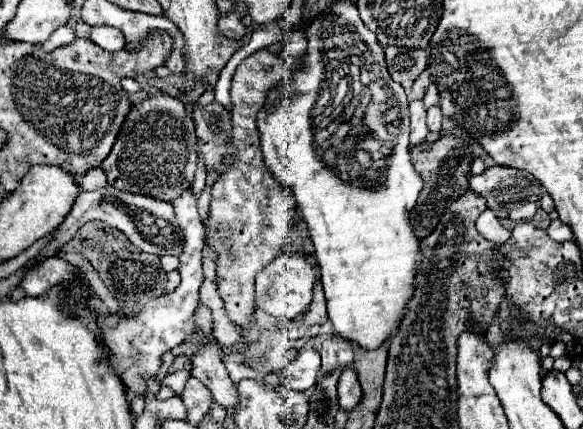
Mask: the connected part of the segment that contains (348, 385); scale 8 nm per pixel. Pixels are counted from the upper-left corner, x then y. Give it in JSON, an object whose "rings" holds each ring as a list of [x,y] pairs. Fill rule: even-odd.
{"rings":[[[344,369],[344,373],[340,375],[340,381],[338,381],[340,407],[346,411],[352,411],[360,403],[360,399],[362,399],[362,389],[360,389],[354,369]]]}

